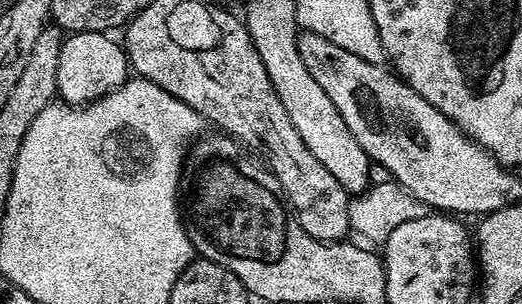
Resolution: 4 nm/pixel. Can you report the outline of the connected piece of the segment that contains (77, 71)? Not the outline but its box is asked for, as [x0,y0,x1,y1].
[56,32,130,106]

